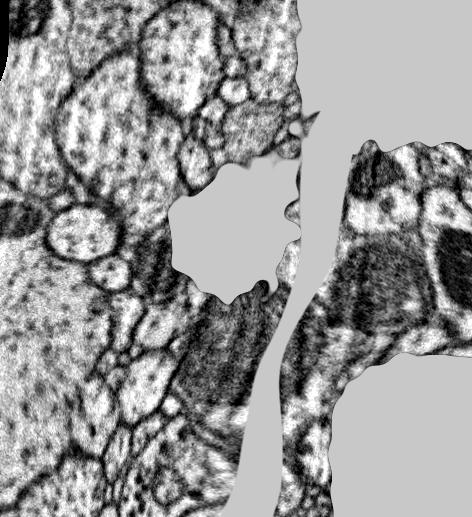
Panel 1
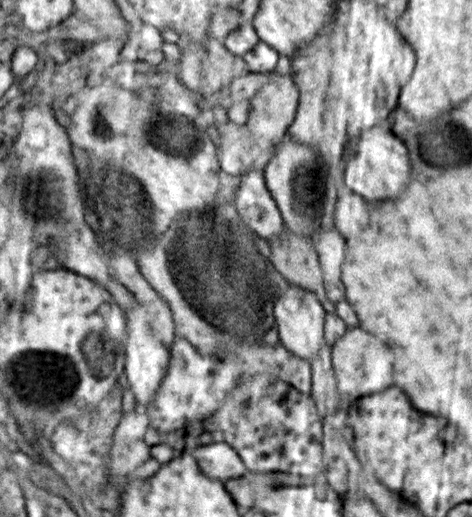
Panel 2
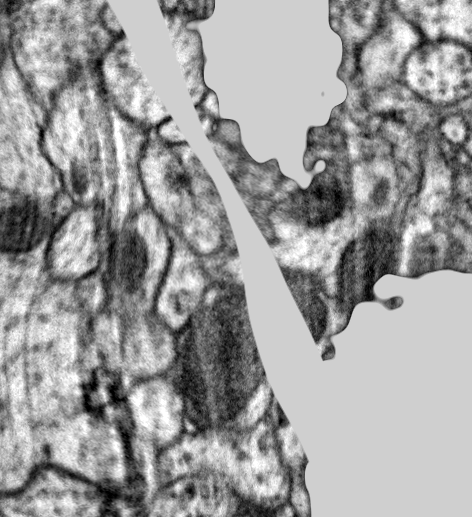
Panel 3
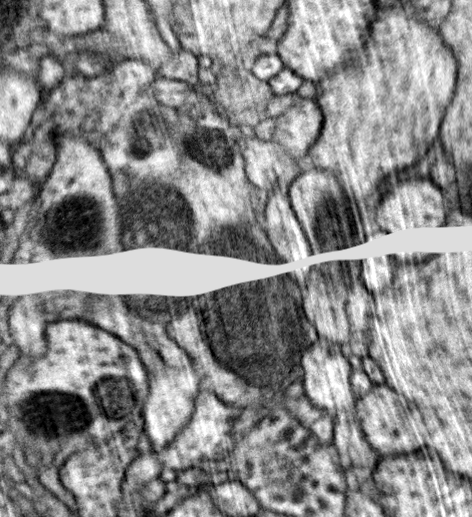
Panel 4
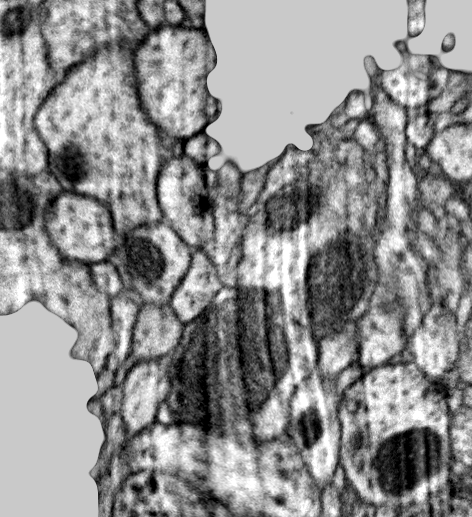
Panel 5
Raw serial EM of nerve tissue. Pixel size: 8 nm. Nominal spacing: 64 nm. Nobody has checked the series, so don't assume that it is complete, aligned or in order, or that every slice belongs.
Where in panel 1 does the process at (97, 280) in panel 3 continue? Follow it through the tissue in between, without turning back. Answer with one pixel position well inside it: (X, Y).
(109, 273)

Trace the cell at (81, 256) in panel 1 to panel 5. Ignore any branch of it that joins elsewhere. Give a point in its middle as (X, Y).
(82, 228)

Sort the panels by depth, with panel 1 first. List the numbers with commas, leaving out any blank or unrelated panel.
1, 4, 2, 3, 5

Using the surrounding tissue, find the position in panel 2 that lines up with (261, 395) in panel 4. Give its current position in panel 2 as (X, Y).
(237, 348)

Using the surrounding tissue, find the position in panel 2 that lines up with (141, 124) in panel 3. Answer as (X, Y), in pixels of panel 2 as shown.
(295, 46)

